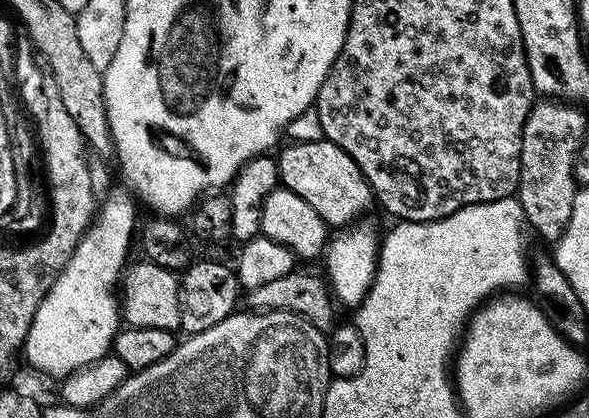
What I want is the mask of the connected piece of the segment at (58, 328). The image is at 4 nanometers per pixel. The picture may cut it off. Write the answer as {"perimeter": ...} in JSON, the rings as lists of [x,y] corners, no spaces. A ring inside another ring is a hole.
{"perimeter":[[[115,194],[104,206],[102,203],[98,207],[97,217],[83,233],[83,239],[77,244],[73,256],[65,264],[33,316],[33,324],[25,343],[25,358],[27,354],[27,362],[33,369],[40,370],[43,374],[52,374],[55,380],[62,380],[68,374],[112,353],[115,335],[121,329],[121,298],[118,293],[111,294],[111,289],[120,285],[121,275],[128,265],[127,249],[131,246],[131,229],[134,226],[135,206],[129,195]]]}

